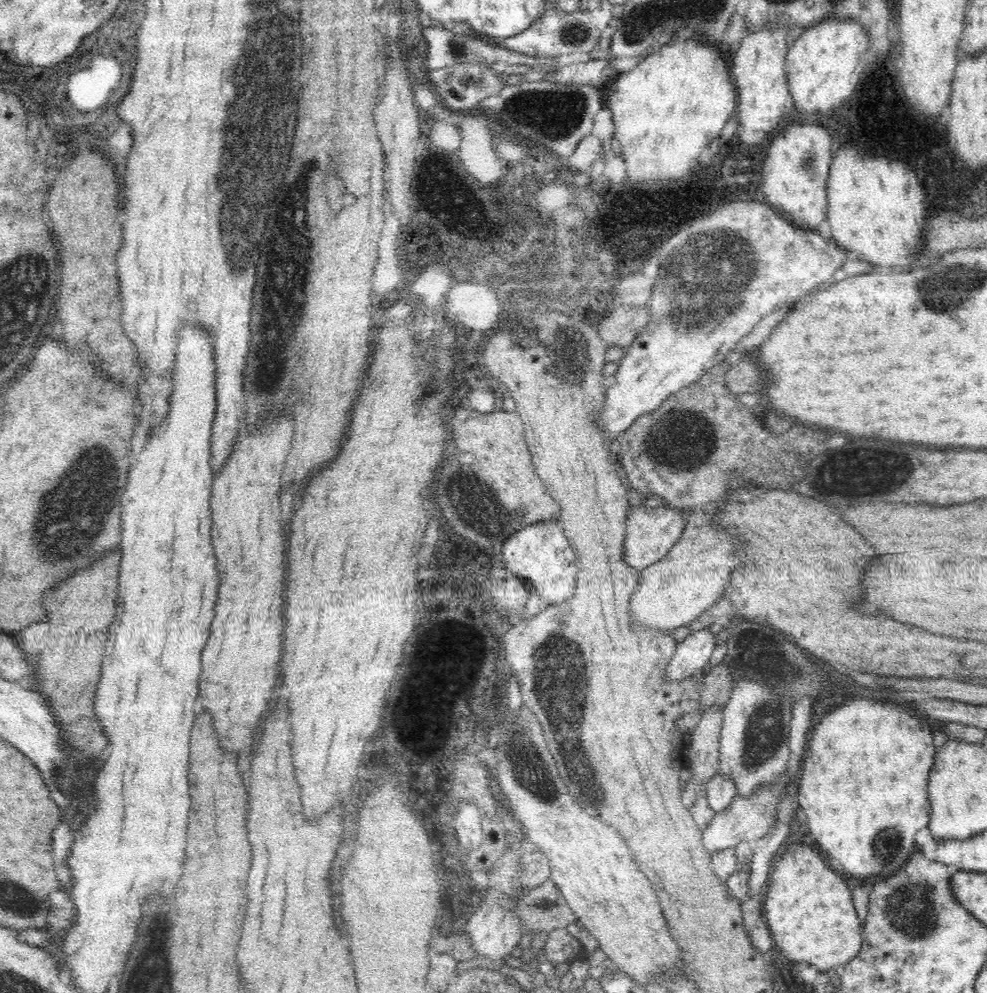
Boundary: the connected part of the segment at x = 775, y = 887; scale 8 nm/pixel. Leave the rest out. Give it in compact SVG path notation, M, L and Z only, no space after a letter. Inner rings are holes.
M802 843L793 853L788 851L776 858L762 901L766 923L781 956L799 964L811 964L824 976L828 970L840 971L847 962L858 956L862 946L862 922L846 880L828 865L824 853L816 852L812 847Z

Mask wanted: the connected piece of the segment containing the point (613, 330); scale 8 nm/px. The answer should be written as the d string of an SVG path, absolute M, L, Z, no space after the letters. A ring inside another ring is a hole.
M648 306L618 308L598 324L598 334L607 346L629 347L638 334L650 326Z

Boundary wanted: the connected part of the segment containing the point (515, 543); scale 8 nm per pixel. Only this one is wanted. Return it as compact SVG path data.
M558 520L538 521L518 530L504 544L502 558L508 572L528 582L530 590L538 590L548 606L565 603L574 594L578 574L575 552Z

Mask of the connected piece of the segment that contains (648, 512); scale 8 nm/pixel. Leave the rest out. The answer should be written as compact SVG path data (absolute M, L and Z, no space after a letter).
M645 504L632 505L626 517L623 561L632 568L641 570L653 565L678 542L684 532L686 514L672 506L648 507Z

